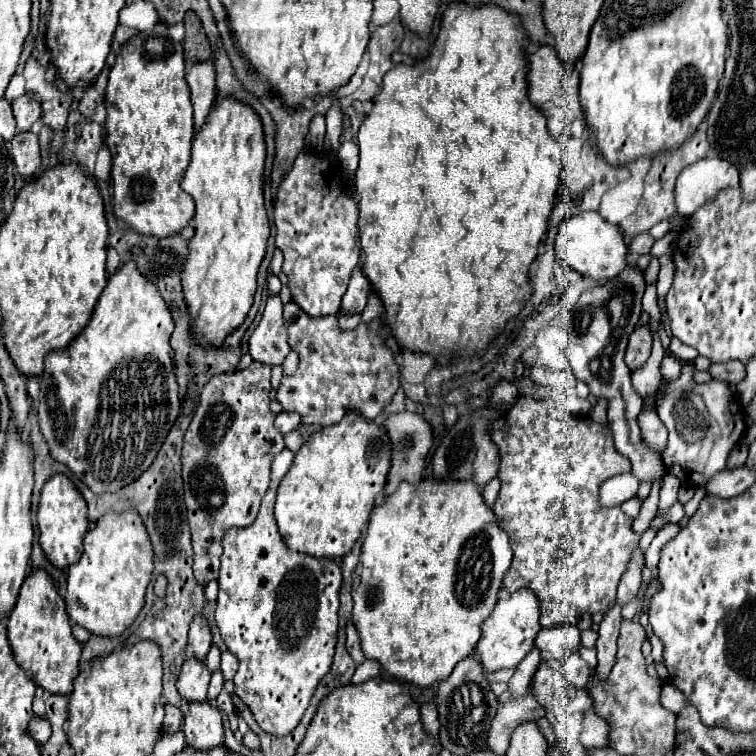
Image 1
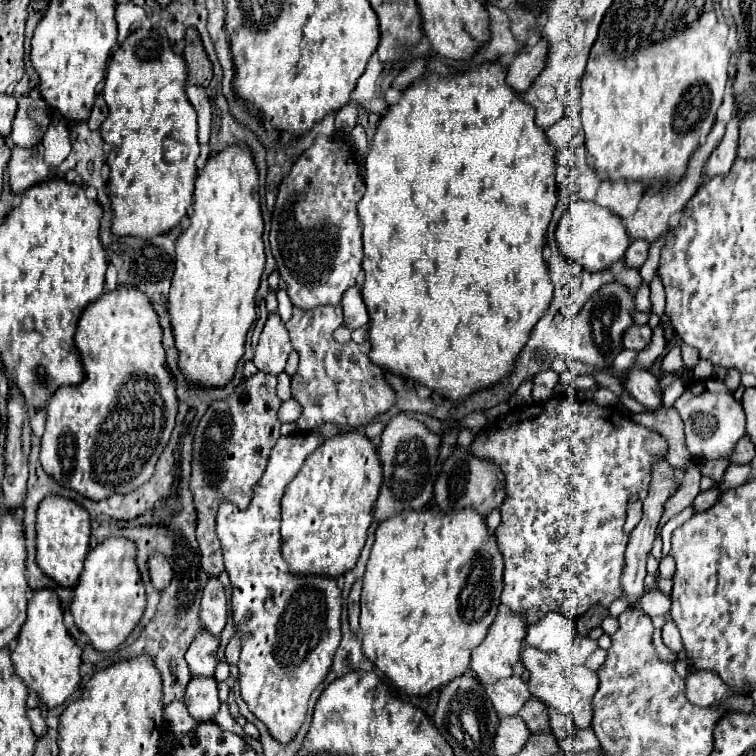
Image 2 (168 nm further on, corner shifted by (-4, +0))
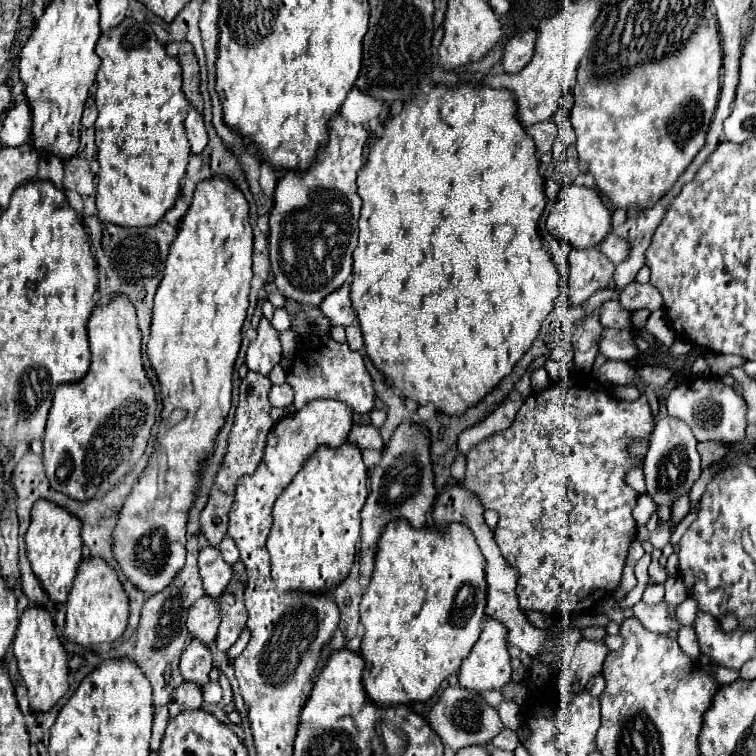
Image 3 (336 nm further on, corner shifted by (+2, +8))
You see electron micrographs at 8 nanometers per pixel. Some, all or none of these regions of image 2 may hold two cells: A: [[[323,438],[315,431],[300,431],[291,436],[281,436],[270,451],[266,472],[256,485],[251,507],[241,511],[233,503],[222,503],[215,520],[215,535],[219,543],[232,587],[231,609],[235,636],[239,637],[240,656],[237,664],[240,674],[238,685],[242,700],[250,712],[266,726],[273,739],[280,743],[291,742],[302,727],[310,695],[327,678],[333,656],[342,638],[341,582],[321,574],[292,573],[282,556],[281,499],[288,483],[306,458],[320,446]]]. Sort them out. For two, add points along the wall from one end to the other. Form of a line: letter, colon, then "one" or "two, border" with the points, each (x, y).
A: one

